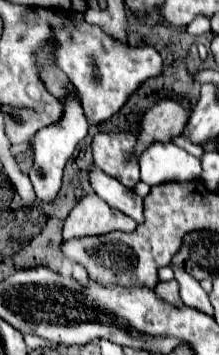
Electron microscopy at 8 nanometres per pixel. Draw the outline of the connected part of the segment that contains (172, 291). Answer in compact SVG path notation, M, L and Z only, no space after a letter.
M175 279L159 282L155 287L156 294L171 305L181 308L183 303L179 296L179 285Z

